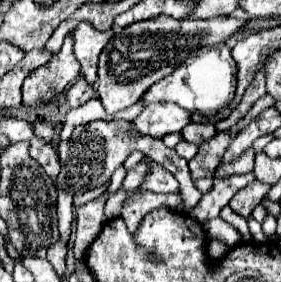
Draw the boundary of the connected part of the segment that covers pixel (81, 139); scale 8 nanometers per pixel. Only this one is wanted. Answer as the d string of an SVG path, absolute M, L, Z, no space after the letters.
M94 120L90 124L74 128L70 140L58 144L62 170L56 178L56 184L70 194L82 194L86 190L100 188L102 184L106 184L110 180L114 170L122 166L122 162L126 160L126 156L132 150L144 152L150 160L156 160L158 164L162 164L166 170L170 170L176 176L176 180L180 182L180 194L184 198L186 212L190 212L198 204L198 200L202 198L202 192L198 192L198 188L194 186L194 182L190 178L188 162L184 158L180 158L176 154L176 150L166 148L162 140L154 140L150 136L140 136L140 134L132 132L130 122L126 122L126 120L108 120L108 122L106 120Z

